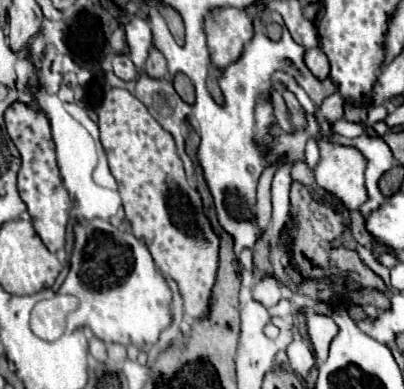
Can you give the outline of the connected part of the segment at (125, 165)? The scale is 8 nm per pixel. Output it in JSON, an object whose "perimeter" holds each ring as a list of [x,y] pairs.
{"perimeter":[[[110,89],[106,93],[102,107],[98,109],[98,127],[100,127],[100,143],[106,151],[110,171],[122,195],[122,205],[126,211],[126,219],[130,221],[130,231],[134,233],[134,237],[146,243],[156,261],[156,267],[178,283],[186,313],[192,319],[202,319],[208,313],[210,291],[216,281],[218,235],[214,233],[210,221],[202,213],[202,199],[198,191],[192,189],[192,185],[184,175],[184,167],[176,153],[172,135],[164,131],[156,123],[156,119],[148,113],[148,109],[126,89]]]}

